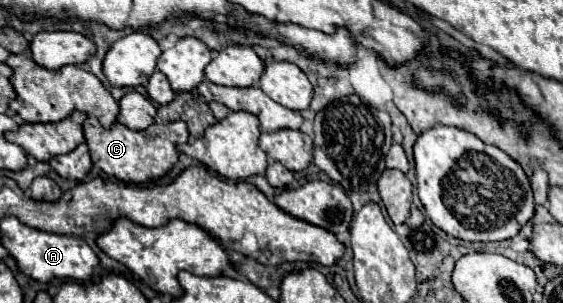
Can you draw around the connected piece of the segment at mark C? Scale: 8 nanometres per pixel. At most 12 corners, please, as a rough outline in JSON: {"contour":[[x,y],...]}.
{"contour":[[95,117],[83,123],[93,165],[147,183],[165,175],[185,139],[183,121],[143,131]]}

